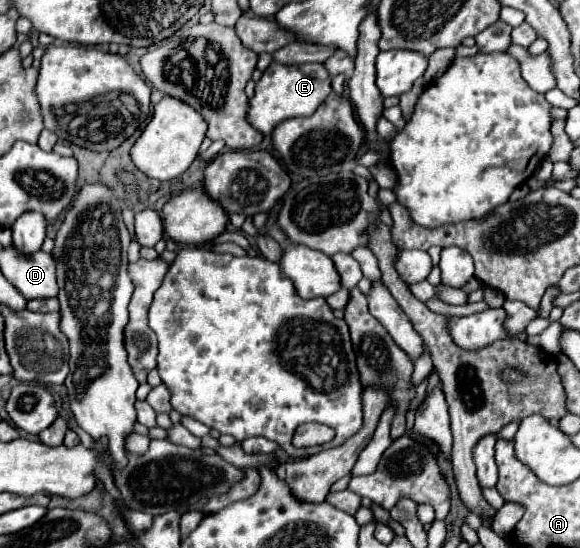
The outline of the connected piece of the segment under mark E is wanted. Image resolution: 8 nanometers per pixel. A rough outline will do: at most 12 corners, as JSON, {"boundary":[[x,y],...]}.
{"boundary":[[272,61],[248,99],[262,135],[310,117],[330,91],[322,63]]}

